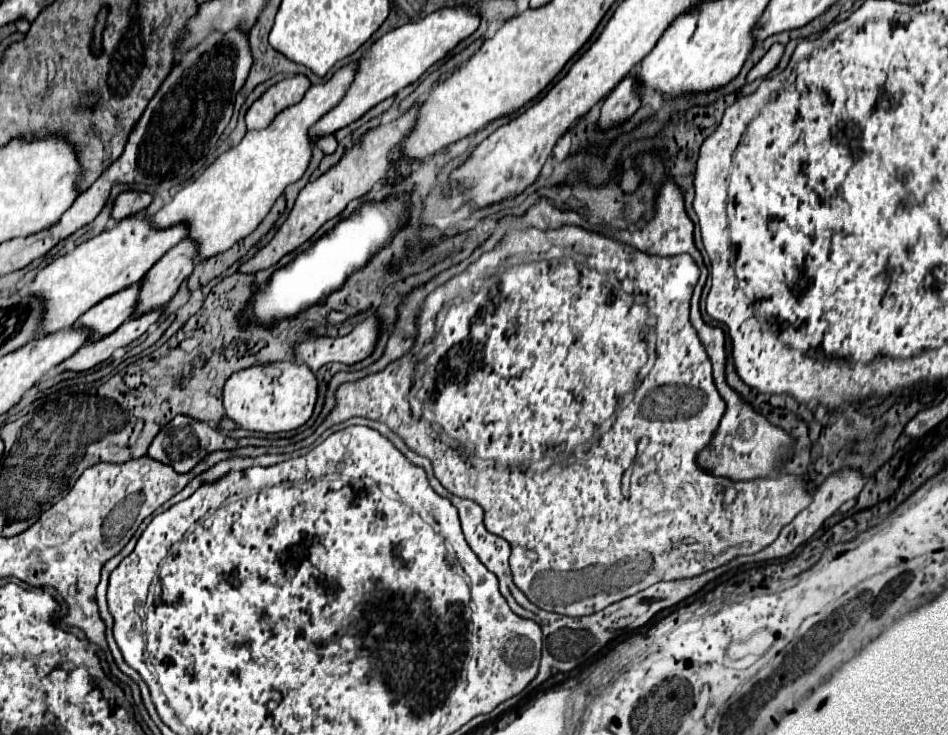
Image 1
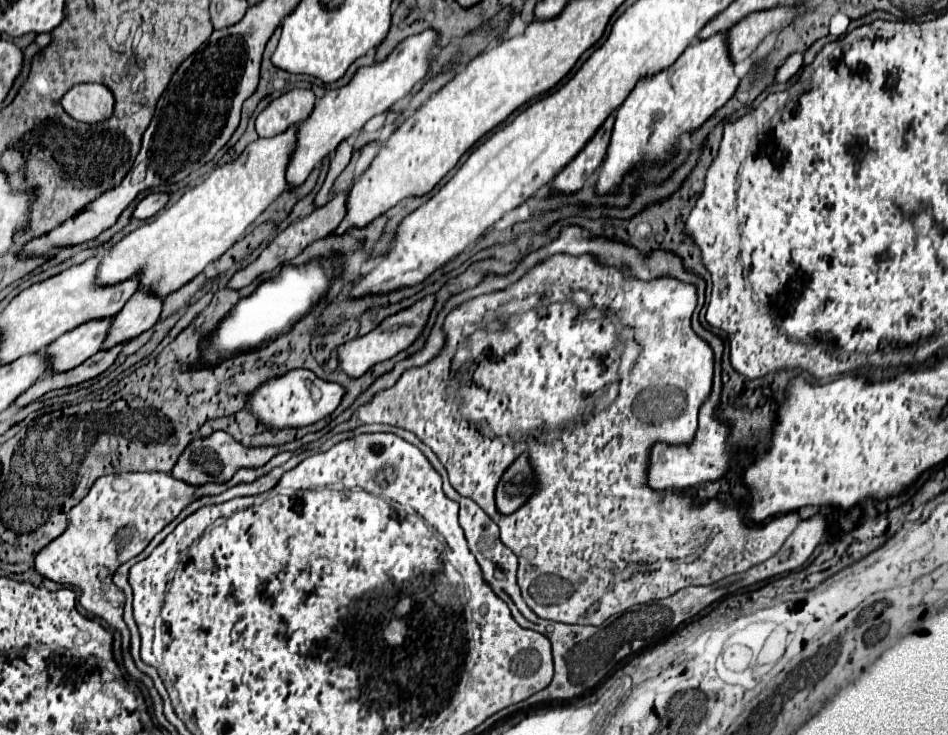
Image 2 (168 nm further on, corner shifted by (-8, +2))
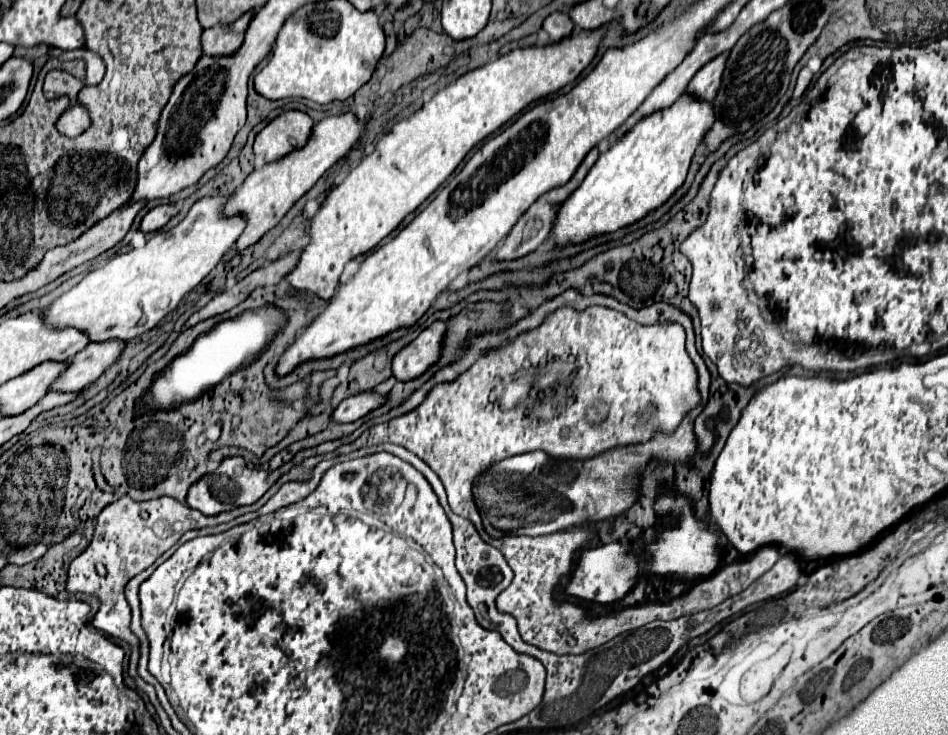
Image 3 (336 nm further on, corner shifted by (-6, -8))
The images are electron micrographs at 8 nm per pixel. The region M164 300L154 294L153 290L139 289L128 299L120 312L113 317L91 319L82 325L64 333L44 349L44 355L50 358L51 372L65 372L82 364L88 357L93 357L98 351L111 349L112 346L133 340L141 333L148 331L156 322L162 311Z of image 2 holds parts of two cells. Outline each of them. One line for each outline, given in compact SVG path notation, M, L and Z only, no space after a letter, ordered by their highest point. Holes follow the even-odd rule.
M137 290L122 310L113 315L102 350L111 349L124 340L133 340L152 328L159 321L163 304L164 300L157 297L153 290Z
M103 317L91 319L82 325L72 329L69 333L64 333L44 349L44 355L50 358L51 372L65 372L74 369L82 364L88 357L93 357L95 353L102 350L107 333L111 327L113 317Z

